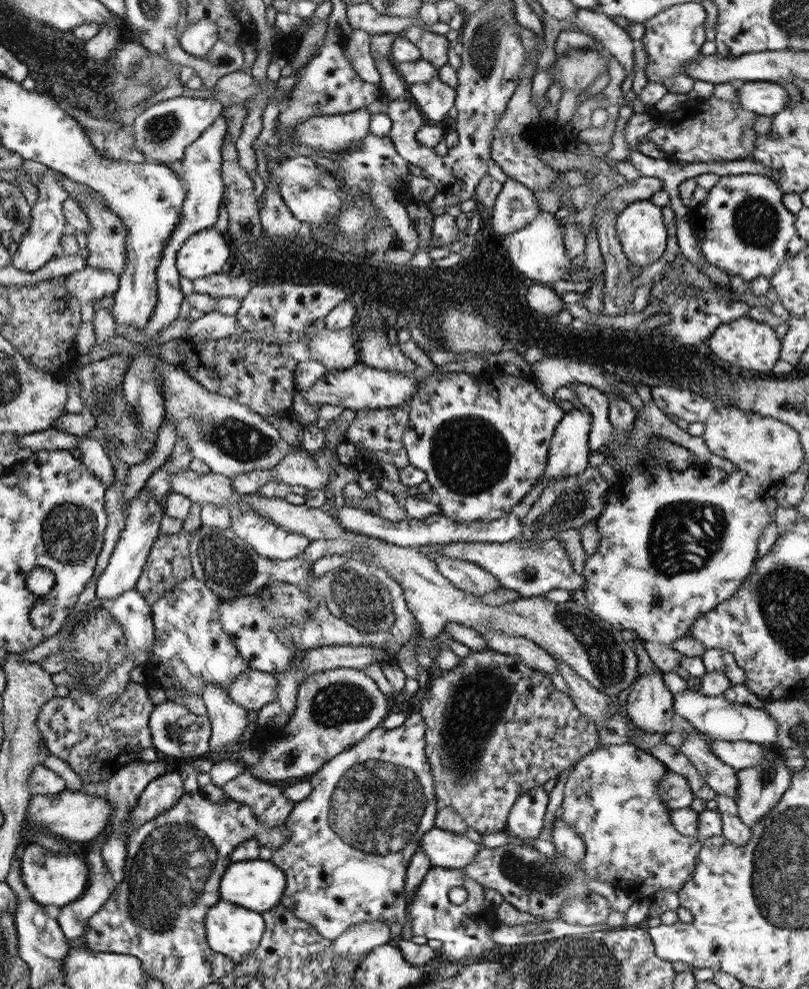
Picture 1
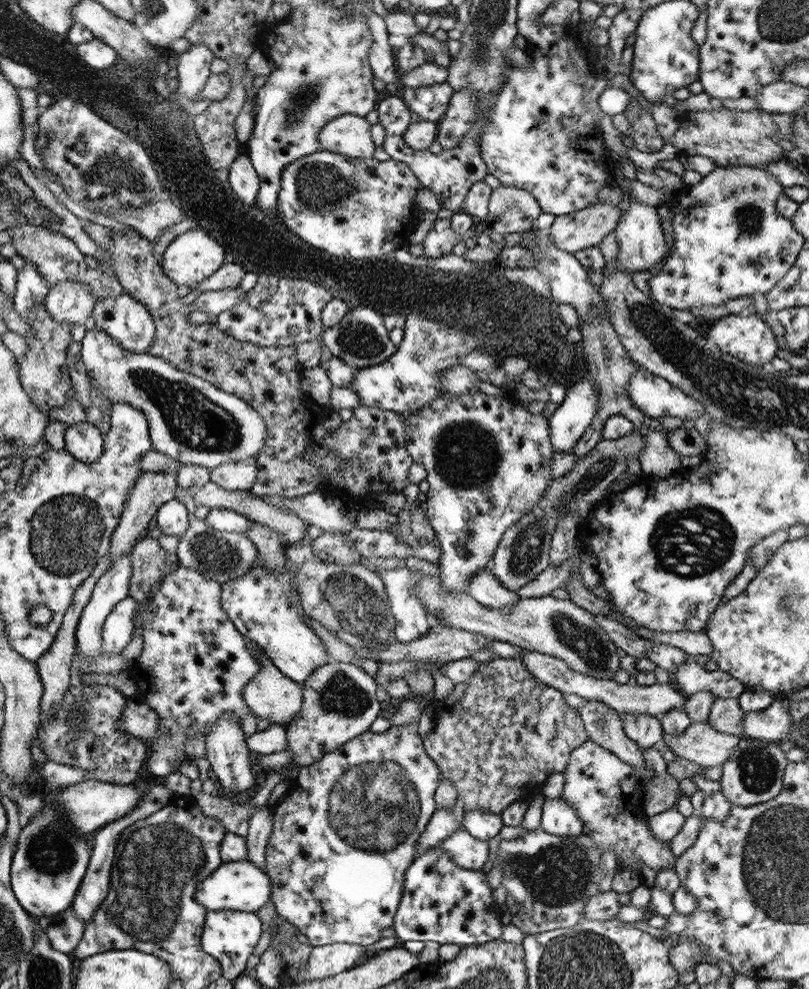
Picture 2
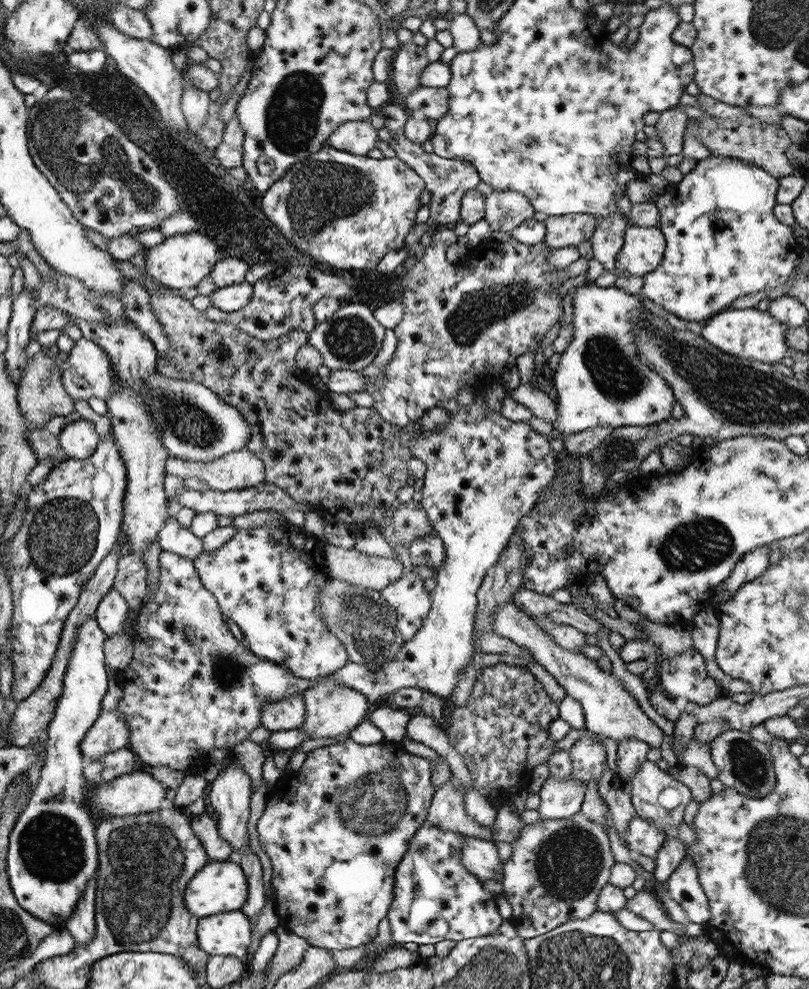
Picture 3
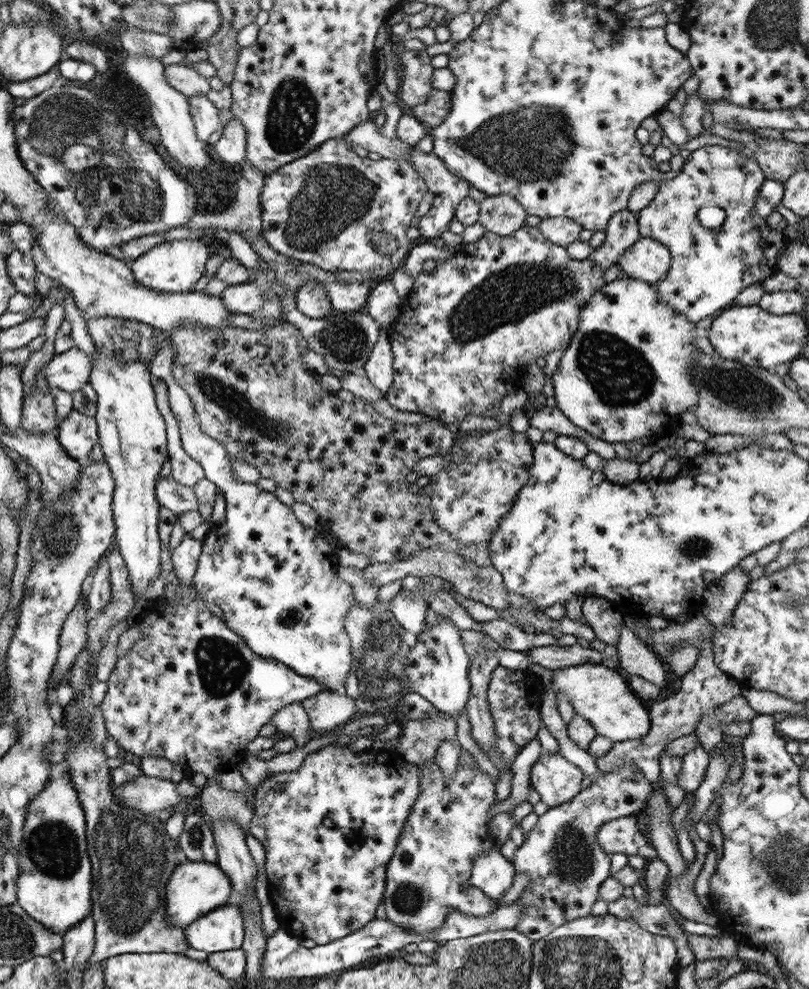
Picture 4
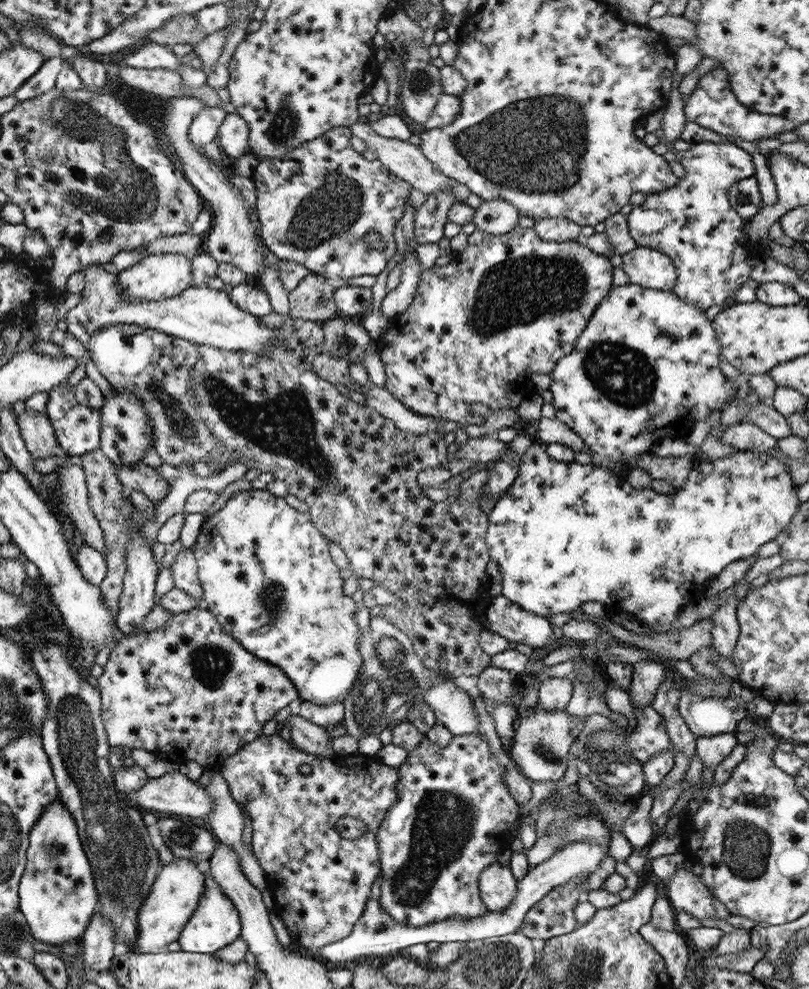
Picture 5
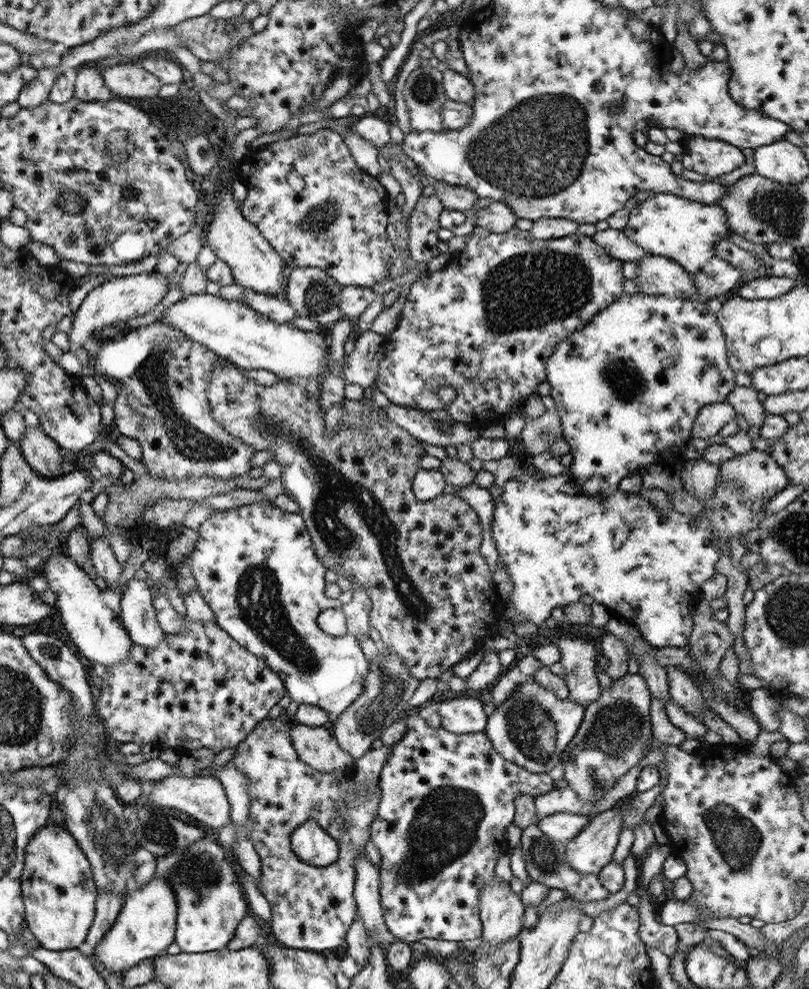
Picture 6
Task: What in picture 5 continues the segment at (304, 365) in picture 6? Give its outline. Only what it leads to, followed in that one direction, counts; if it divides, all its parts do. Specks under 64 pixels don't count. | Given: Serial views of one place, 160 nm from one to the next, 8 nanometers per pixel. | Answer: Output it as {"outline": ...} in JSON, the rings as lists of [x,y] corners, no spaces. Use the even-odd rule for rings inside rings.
{"outline":[[[110,264],[89,265],[83,269],[83,290],[77,306],[67,309],[66,332],[77,341],[86,344],[99,328],[118,323],[137,325],[188,341],[191,344],[208,345],[219,350],[258,352],[275,345],[279,341],[279,330],[265,328],[259,317],[252,316],[231,304],[229,296],[221,289],[214,290],[204,286],[189,287],[179,295],[159,301],[131,301],[117,287],[117,272]]]}

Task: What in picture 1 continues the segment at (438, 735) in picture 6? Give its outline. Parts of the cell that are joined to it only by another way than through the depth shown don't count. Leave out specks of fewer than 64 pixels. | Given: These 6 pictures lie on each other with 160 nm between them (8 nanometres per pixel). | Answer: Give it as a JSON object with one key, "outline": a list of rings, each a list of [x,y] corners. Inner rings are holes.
{"outline":[[[430,867],[423,876],[421,884],[410,896],[406,906],[406,916],[410,918],[410,931],[413,937],[422,936],[431,940],[439,940],[442,945],[438,954],[447,962],[463,962],[484,956],[494,945],[490,932],[493,928],[487,926],[483,918],[484,889],[461,876],[461,869]],[[455,887],[461,887],[467,892],[465,901],[455,905],[447,899],[447,892]]]}

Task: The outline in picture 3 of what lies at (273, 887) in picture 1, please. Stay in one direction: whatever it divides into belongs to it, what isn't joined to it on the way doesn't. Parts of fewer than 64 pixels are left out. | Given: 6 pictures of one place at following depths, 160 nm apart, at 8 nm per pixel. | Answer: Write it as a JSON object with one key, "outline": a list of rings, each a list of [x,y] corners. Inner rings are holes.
{"outline":[[[209,861],[189,880],[183,891],[185,908],[197,918],[211,916],[218,912],[240,910],[248,895],[249,885],[238,863],[227,861]]]}

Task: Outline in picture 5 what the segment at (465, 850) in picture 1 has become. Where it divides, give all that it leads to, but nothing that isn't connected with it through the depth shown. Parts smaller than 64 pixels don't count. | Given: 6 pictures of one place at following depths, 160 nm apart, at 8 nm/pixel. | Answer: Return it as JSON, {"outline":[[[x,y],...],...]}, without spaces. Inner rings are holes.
{"outline":[[[498,860],[481,871],[477,882],[479,897],[489,913],[503,912],[509,907],[509,903],[513,900],[513,897],[515,897],[517,881],[513,878],[509,866],[499,864]]]}

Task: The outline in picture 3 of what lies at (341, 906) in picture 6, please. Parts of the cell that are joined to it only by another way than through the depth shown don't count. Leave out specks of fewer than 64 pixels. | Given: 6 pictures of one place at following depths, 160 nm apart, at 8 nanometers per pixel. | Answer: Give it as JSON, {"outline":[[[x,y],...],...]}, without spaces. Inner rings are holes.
{"outline":[[[348,736],[341,742],[315,748],[307,753],[299,773],[285,776],[273,789],[268,790],[268,801],[263,814],[256,823],[258,842],[266,852],[271,864],[271,892],[278,924],[305,939],[309,946],[328,950],[343,950],[360,944],[369,943],[376,936],[377,923],[385,918],[393,900],[393,880],[395,870],[401,857],[408,851],[409,841],[419,825],[425,821],[428,807],[431,804],[434,787],[431,783],[429,762],[419,756],[407,753],[400,742],[387,741],[373,745],[357,745]]]}

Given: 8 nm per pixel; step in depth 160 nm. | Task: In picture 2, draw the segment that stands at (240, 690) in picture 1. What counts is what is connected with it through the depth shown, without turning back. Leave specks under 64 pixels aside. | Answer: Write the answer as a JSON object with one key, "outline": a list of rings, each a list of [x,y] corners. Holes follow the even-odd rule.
{"outline":[[[259,646],[251,647],[256,659],[259,661],[257,674],[242,688],[242,699],[246,707],[259,719],[268,720],[270,725],[289,723],[301,710],[302,692],[300,683],[293,682],[283,676],[276,666],[263,654]]]}

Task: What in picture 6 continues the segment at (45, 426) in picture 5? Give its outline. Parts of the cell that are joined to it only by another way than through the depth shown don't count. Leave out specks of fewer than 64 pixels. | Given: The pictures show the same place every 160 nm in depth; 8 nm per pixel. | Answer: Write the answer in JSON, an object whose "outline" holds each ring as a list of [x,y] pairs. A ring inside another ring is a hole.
{"outline":[[[40,427],[25,429],[23,438],[18,446],[24,461],[33,472],[43,478],[55,479],[60,474],[60,464],[58,444],[45,434]]]}

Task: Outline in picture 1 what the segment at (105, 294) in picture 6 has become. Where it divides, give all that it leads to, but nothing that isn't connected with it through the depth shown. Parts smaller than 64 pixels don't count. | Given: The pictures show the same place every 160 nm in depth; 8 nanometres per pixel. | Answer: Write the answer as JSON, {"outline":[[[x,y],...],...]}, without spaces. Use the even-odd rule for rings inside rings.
{"outline":[[[214,228],[194,232],[177,249],[175,269],[178,277],[193,281],[222,273],[230,259],[227,246],[224,237]]]}

